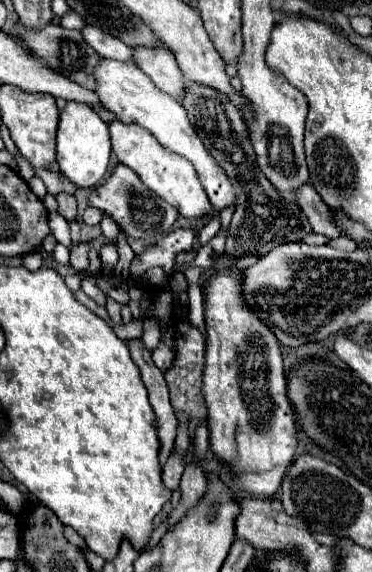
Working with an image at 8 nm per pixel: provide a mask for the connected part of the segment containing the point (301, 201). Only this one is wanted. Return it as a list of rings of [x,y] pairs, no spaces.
[[[302,184],[292,194],[300,210],[308,216],[310,226],[316,234],[324,234],[328,238],[338,238],[342,234],[342,230],[338,230],[338,226],[332,224],[332,214],[318,196],[318,192],[312,188],[312,184]]]

